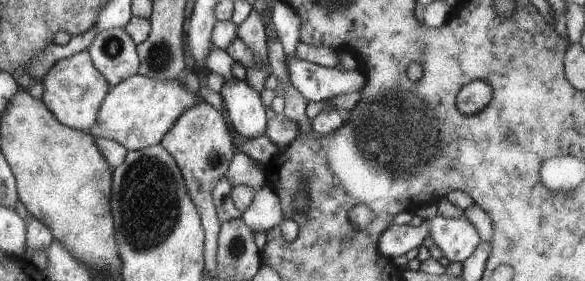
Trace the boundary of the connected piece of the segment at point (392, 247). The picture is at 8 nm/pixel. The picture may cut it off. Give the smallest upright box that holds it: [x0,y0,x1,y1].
[376,221,428,261]

